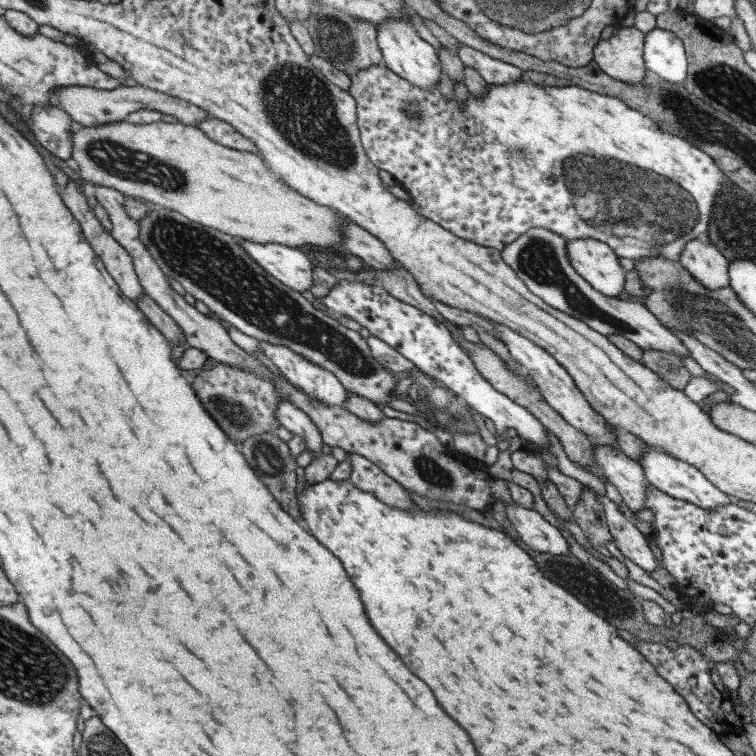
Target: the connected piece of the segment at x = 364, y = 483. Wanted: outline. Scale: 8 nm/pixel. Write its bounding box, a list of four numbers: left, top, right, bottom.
[347,453,416,510]

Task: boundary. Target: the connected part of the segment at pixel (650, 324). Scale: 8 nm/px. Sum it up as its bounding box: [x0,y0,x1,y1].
[500,227,688,356]

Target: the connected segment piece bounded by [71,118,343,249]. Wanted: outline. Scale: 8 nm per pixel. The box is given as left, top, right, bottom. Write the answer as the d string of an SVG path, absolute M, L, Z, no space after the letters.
M129 118L101 126L76 125L71 130L71 146L71 158L77 163L78 174L85 182L115 189L127 198L137 198L153 206L175 210L191 222L236 239L257 244L283 244L294 249L303 244L321 248L342 247L339 231L339 226L343 224L341 214L315 204L275 178L259 155L232 150L216 143L197 126L160 120L141 124Z

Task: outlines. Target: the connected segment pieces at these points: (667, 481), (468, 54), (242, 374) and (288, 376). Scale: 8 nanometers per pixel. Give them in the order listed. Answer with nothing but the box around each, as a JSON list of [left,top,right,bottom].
[[639,447,734,510],[457,42,522,86],[189,362,281,445],[258,342,347,408]]

